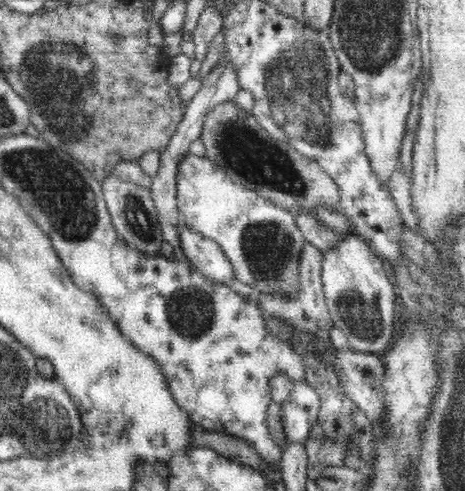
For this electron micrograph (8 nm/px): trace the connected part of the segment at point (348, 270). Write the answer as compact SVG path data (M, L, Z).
M352 229L347 234L342 235L342 240L335 247L322 251L322 253L322 288L334 327L338 327L344 332L351 348L382 356L394 340L392 336L396 332L394 280L386 262L374 255L368 247L368 243Z

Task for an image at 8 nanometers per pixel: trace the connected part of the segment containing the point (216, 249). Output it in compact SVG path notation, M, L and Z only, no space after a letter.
M186 224L179 226L179 246L193 267L210 280L228 285L230 280L237 279L231 262L219 244Z

